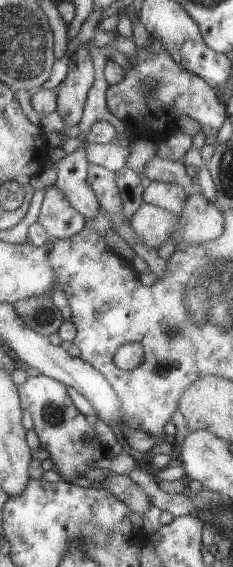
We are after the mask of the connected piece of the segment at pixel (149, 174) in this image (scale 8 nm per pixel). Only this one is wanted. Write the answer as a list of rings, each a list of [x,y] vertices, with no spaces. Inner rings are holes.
[[[154,156],[143,168],[143,176],[147,182],[158,181],[167,184],[178,184],[180,188],[190,191],[195,183],[185,172],[185,166],[180,162],[161,160]]]

